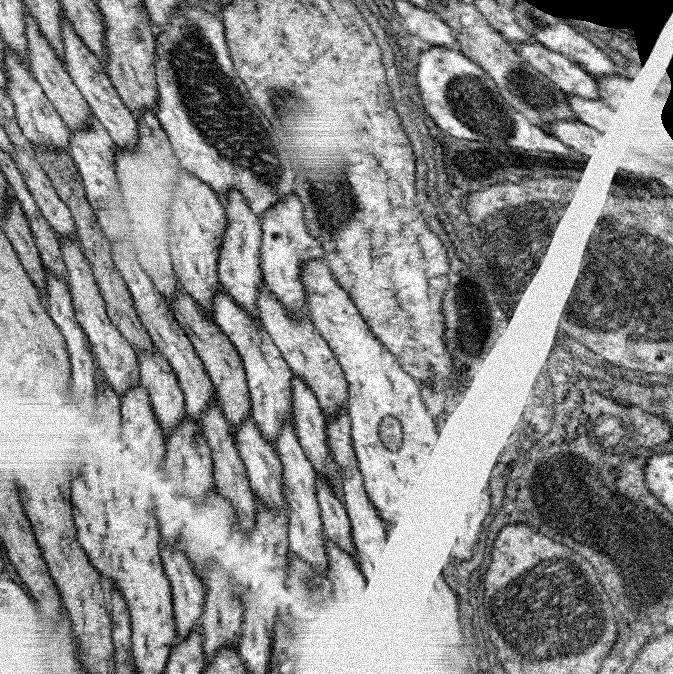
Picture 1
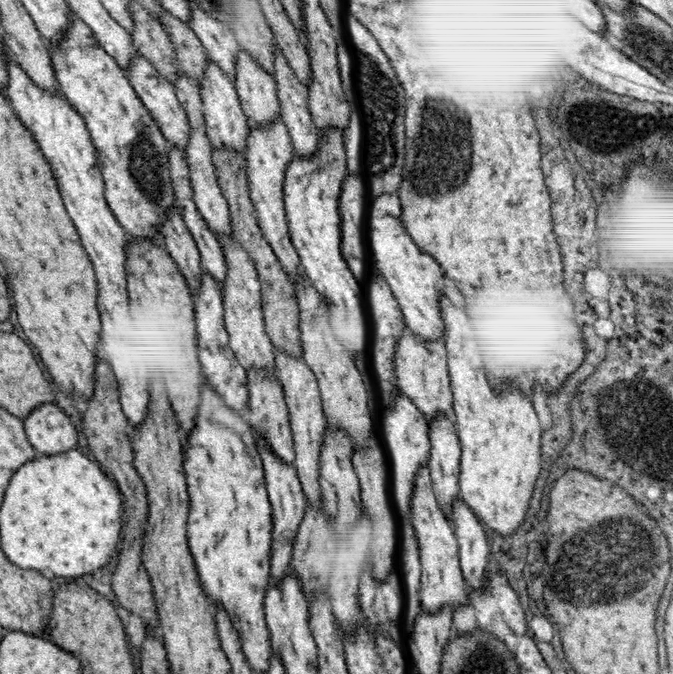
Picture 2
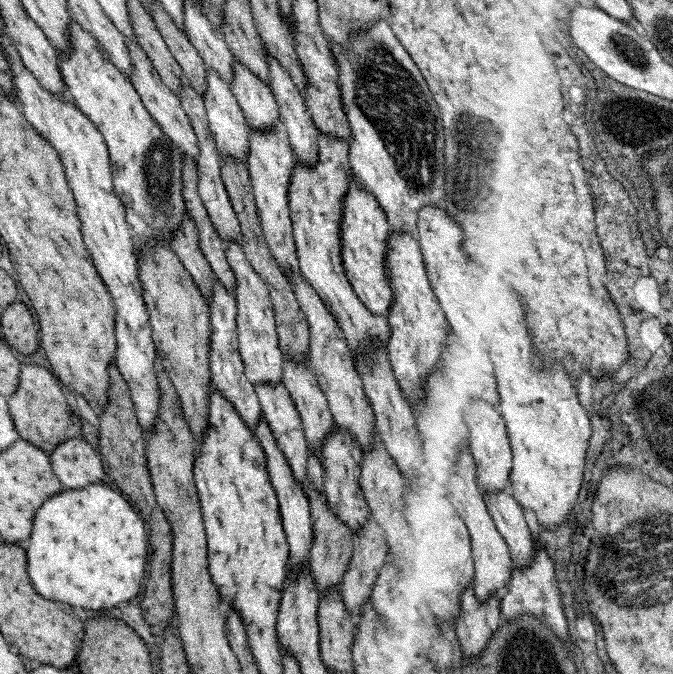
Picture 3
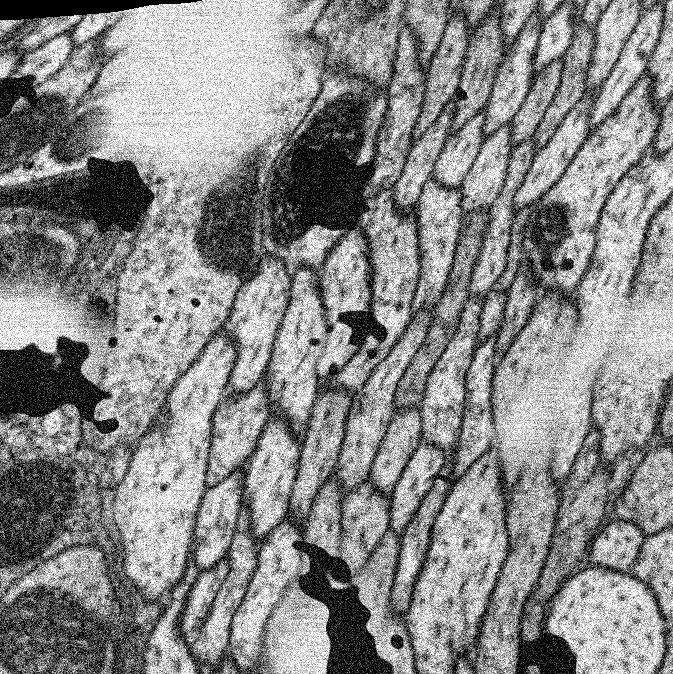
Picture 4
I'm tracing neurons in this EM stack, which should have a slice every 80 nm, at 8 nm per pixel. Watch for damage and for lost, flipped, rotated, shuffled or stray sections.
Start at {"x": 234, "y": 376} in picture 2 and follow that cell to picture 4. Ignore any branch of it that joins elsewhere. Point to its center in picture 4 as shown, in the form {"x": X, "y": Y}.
{"x": 478, "y": 435}

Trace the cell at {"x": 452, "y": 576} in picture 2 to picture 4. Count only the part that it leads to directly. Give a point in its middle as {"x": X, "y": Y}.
{"x": 208, "y": 644}

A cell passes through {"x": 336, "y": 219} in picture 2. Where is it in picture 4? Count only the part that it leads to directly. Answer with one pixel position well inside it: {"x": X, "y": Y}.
{"x": 392, "y": 237}

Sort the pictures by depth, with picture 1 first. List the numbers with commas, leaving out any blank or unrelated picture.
1, 4, 3, 2

